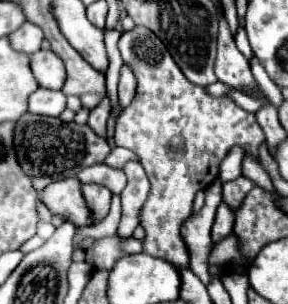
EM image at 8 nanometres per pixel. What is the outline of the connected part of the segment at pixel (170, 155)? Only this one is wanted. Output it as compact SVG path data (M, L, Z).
M135 25L131 31L123 31L119 39L119 51L123 63L131 67L137 79L137 95L129 109L125 109L115 125L115 143L119 147L127 147L141 157L141 165L151 181L149 197L141 209L141 225L145 229L143 251L161 257L165 261L173 261L177 267L189 267L189 251L181 237L181 225L193 215L193 199L197 191L207 189L219 175L219 163L227 155L227 151L235 145L243 147L247 153L257 155L263 139L263 129L259 127L253 113L241 109L231 97L215 97L207 93L205 87L193 85L181 73L171 53L163 45L163 41L147 27Z

